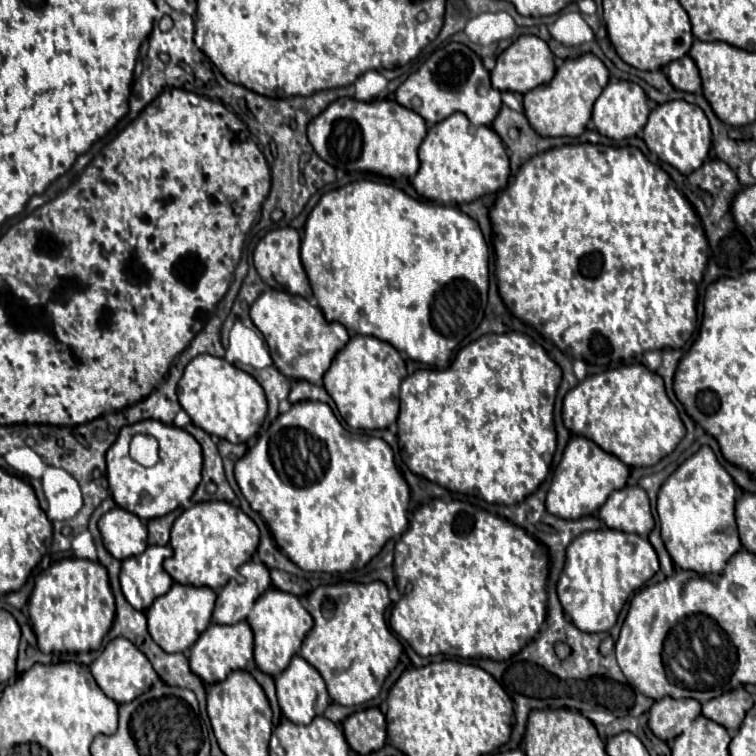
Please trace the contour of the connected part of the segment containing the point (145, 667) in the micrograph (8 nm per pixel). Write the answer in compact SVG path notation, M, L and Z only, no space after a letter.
M115 638L115 640L111 640L105 646L105 650L101 652L101 656L89 666L89 670L91 670L93 678L97 680L99 688L111 700L115 700L117 704L125 704L125 702L135 700L137 696L141 696L143 692L147 692L159 680L159 676L155 674L151 662L147 660L147 656L143 656L143 652L133 642L129 642L127 638Z

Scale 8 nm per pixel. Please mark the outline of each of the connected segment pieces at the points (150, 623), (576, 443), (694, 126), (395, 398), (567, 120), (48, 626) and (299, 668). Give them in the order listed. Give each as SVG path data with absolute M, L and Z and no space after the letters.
M173 584L171 590L159 600L151 604L151 608L145 612L147 616L147 628L155 644L159 644L165 652L187 652L193 642L203 634L203 630L211 624L211 612L215 604L215 592L211 588L195 588L195 586L183 586Z
M573 436L563 452L559 466L553 472L553 482L547 492L547 512L565 520L577 520L595 514L613 490L627 484L629 468L613 454L603 452L597 444L583 436Z
M673 100L673 102L665 102L657 106L649 114L649 120L643 130L643 140L647 148L653 154L657 154L661 162L671 164L683 176L687 176L705 162L709 148L711 148L711 128L709 128L707 116L703 114L699 106L689 104L685 100Z
M353 336L335 356L331 368L323 376L323 384L341 418L351 428L377 430L387 428L397 420L400 385L407 376L405 360L391 344L375 336Z
M585 54L577 60L565 60L565 64L555 72L555 78L549 84L537 86L529 90L523 96L523 106L525 106L525 116L531 124L531 128L547 138L547 136L581 136L583 130L587 128L591 120L591 110L593 102L601 94L601 90L607 86L609 72L605 64L593 56Z
M65 558L37 576L29 598L29 620L43 654L97 650L115 618L107 570L99 562Z
M293 656L287 670L275 678L277 700L287 720L309 724L329 706L329 694L321 674L301 656Z

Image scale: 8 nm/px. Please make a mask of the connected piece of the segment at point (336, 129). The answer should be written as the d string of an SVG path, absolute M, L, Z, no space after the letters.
M339 98L307 126L315 152L333 168L339 164L349 172L375 172L387 178L411 178L417 174L417 148L425 134L425 120L393 100L359 102L355 98Z

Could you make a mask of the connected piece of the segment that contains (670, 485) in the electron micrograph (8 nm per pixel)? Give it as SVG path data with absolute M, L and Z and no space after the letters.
M703 446L697 454L685 460L661 486L657 496L657 512L661 524L661 538L673 562L683 570L693 570L699 574L723 574L729 558L741 550L741 540L735 524L735 482L727 470L717 462L713 450Z

